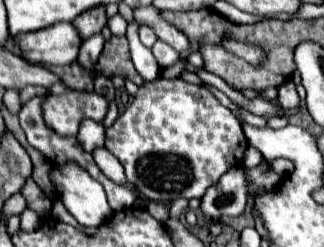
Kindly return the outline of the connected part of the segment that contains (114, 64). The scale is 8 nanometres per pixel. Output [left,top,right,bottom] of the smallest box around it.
[96,37,142,85]

